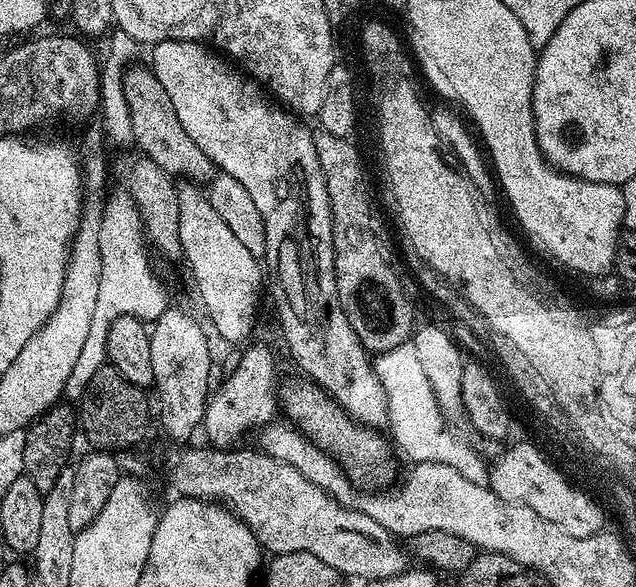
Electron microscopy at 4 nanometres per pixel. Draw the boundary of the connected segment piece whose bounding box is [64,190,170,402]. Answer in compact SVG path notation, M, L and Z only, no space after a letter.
M112 191L105 197L101 225L98 228L98 250L101 251L101 281L98 282L97 305L90 322L82 351L78 354L70 377L64 387L67 401L78 402L84 396L90 379L107 363L106 338L110 326L120 317L136 317L145 322L154 322L170 306L165 286L152 272L148 258L148 246L141 216L136 203L128 192Z

